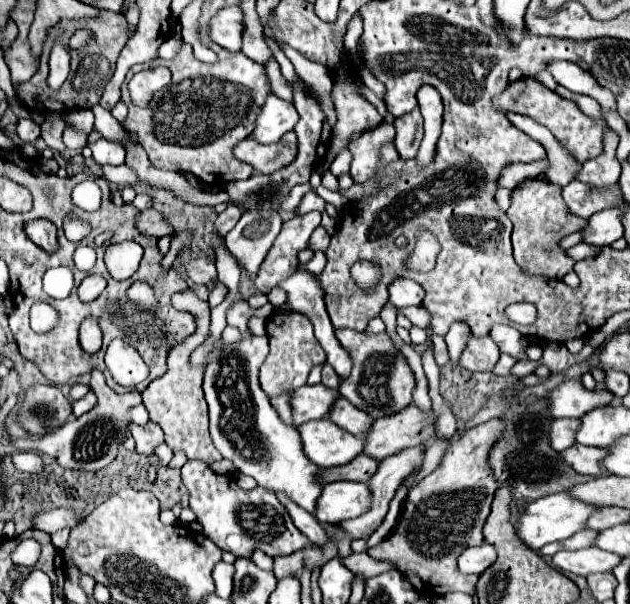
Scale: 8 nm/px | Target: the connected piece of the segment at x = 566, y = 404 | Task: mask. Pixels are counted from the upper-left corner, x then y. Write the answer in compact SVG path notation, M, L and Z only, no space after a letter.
M578 380L562 382L550 392L550 414L554 418L582 418L588 410L612 404L614 394L608 390L588 390Z

